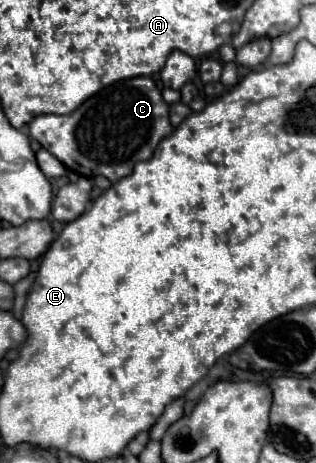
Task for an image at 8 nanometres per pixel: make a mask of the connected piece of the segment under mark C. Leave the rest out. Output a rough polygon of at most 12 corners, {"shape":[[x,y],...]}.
{"shape":[[151,77],[117,81],[29,137],[69,171],[127,177],[171,135]]}

